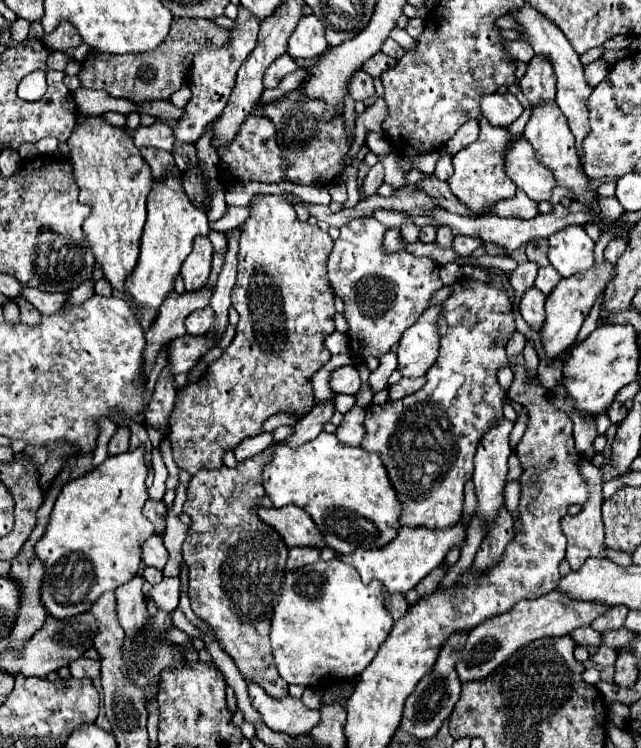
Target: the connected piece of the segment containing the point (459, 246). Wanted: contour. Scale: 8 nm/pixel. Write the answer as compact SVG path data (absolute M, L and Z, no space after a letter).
M455 236L453 238L453 250L459 254L459 256L471 256L471 252L475 248L481 246L481 240L477 236Z

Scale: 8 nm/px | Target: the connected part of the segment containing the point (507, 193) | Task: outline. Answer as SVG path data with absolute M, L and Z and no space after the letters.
M483 118L479 138L453 156L455 174L447 182L451 186L451 192L465 206L469 206L469 210L473 210L477 216L485 214L491 204L495 204L499 200L505 200L505 198L511 198L515 194L517 186L513 186L511 178L505 174L505 150L517 138L521 138L521 136L513 136L507 128L489 126L489 122L485 122L485 118Z

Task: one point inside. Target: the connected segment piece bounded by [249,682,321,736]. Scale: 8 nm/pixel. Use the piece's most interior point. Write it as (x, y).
(289, 715)

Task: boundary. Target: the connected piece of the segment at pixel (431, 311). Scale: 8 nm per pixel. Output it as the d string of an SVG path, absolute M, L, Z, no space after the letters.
M441 304L427 308L425 314L421 314L421 318L409 330L405 330L397 348L401 376L407 378L425 376L427 370L437 360L439 354L437 320L441 316L441 308L443 308Z

